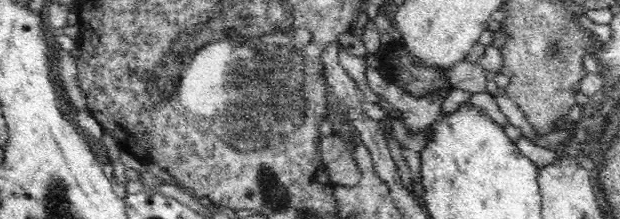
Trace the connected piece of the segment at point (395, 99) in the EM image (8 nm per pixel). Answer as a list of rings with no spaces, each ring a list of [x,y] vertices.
[[[371,66],[365,67],[365,78],[371,90],[385,98],[392,107],[402,112],[401,121],[411,129],[413,133],[424,131],[441,116],[441,104],[453,88],[443,88],[443,90],[433,90],[427,96],[415,98],[393,82],[387,83],[381,77],[378,69]]]

